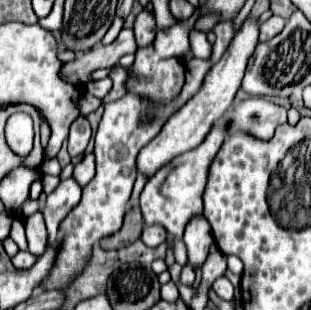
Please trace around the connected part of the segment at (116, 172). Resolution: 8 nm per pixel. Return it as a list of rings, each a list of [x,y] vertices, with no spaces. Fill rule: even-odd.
[[[233,20],[229,22],[221,22],[213,28],[213,32],[217,34],[217,40],[213,44],[213,56],[211,60],[199,60],[199,58],[191,58],[185,68],[185,86],[183,92],[169,104],[145,104],[143,100],[139,100],[133,94],[125,94],[121,100],[117,102],[109,102],[105,104],[105,114],[101,118],[97,136],[95,136],[95,160],[97,160],[97,174],[95,178],[83,188],[83,198],[81,202],[69,212],[69,216],[65,216],[65,220],[61,222],[59,228],[59,238],[57,238],[57,258],[55,264],[51,268],[51,272],[47,274],[47,278],[41,282],[41,290],[57,290],[57,288],[67,288],[69,284],[73,284],[73,278],[77,278],[83,270],[85,264],[89,264],[89,256],[93,252],[93,246],[107,236],[113,236],[115,232],[121,230],[123,218],[125,218],[125,210],[127,210],[127,202],[133,190],[133,182],[137,176],[135,170],[135,158],[139,154],[139,150],[151,142],[161,126],[165,124],[165,120],[177,112],[203,84],[205,74],[209,72],[209,68],[221,60],[221,56],[225,54],[225,50],[229,48],[233,36],[235,36],[235,24]],[[143,114],[153,114],[153,122],[151,124],[139,124],[139,118]]]

